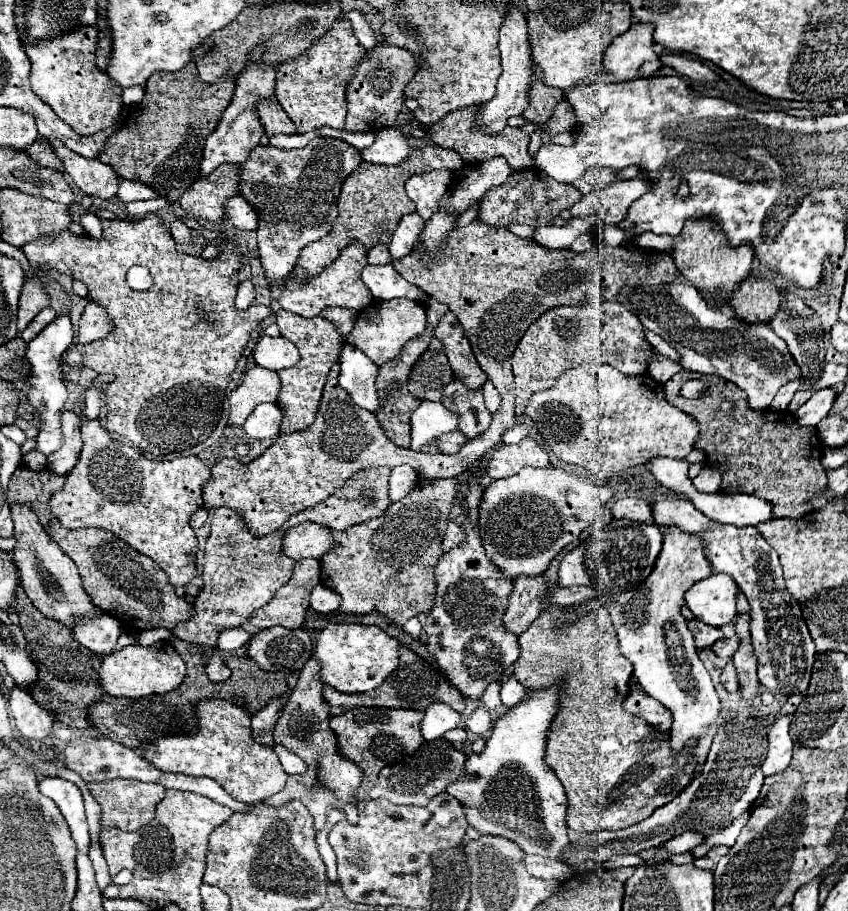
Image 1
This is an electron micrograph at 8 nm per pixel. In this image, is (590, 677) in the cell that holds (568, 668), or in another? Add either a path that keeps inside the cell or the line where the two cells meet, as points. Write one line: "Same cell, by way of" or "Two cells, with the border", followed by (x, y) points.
Same cell, by way of (579, 676)

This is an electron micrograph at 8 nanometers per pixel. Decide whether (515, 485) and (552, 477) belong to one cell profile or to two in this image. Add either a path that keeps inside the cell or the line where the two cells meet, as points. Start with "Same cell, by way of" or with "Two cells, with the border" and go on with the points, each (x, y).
Same cell, by way of (534, 485)

